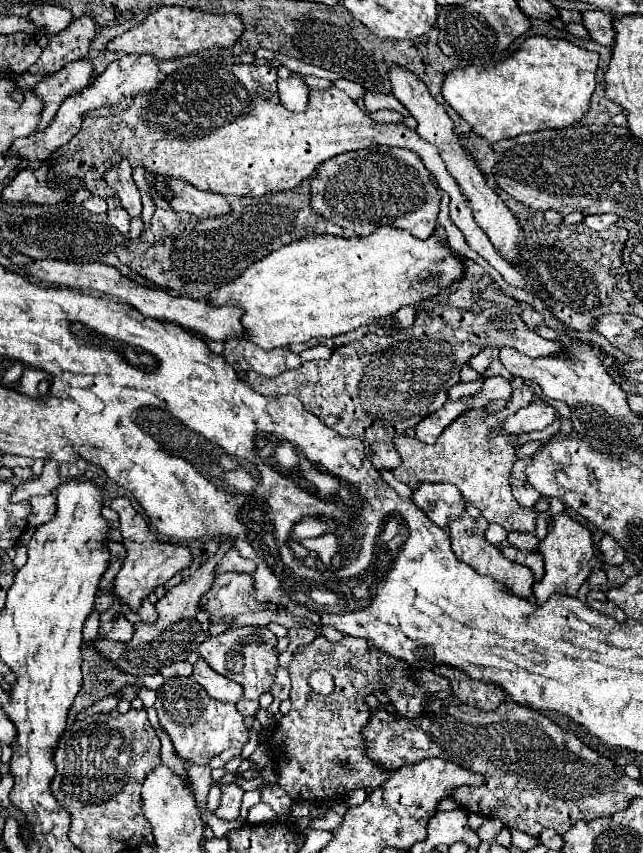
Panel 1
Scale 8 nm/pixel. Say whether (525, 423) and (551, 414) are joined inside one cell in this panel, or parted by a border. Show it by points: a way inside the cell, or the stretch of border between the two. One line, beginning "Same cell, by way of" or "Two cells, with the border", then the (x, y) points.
Same cell, by way of (538, 421)

